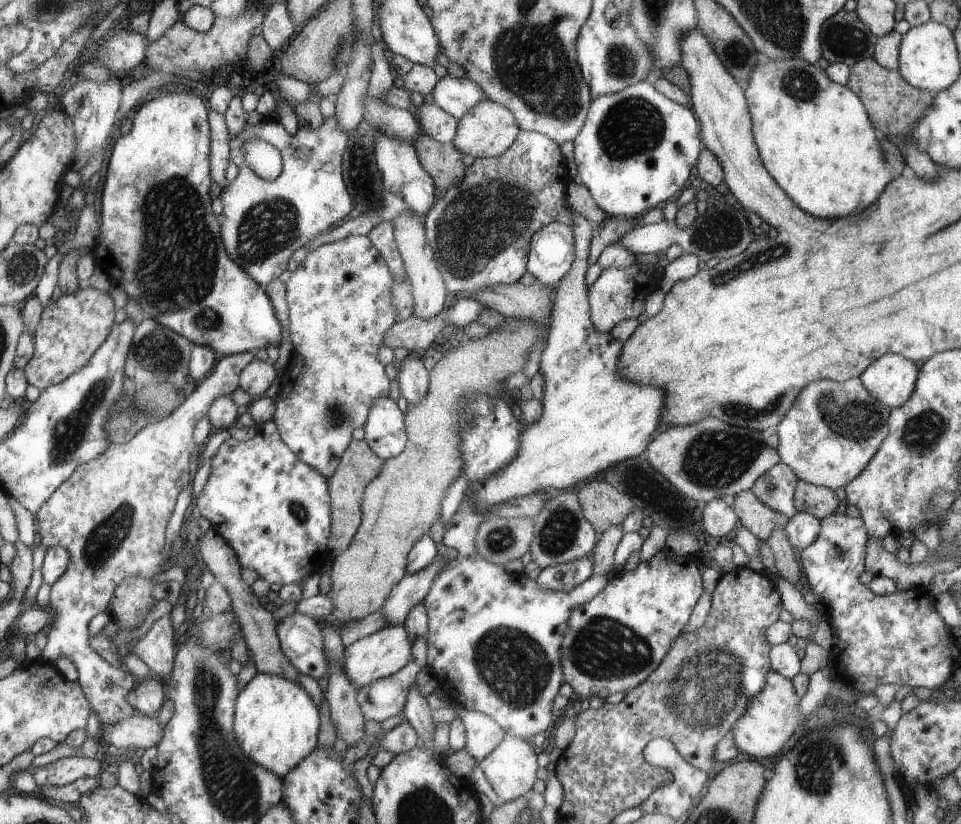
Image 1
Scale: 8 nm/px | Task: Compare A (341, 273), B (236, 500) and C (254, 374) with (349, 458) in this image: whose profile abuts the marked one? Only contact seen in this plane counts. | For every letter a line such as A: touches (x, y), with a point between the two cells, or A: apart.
A: touches (341, 459)
B: touches (330, 506)
C: apart

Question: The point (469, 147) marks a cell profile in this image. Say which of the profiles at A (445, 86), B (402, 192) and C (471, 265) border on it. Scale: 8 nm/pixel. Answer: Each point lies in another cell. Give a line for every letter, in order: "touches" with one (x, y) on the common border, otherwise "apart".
A: touches (471, 106)
B: apart
C: touches (501, 152)

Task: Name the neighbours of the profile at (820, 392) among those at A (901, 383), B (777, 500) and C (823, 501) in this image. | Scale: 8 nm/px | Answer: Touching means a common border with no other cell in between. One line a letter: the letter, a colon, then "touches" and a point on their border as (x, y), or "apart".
A: touches (871, 395)
B: touches (790, 469)
C: touches (816, 485)

